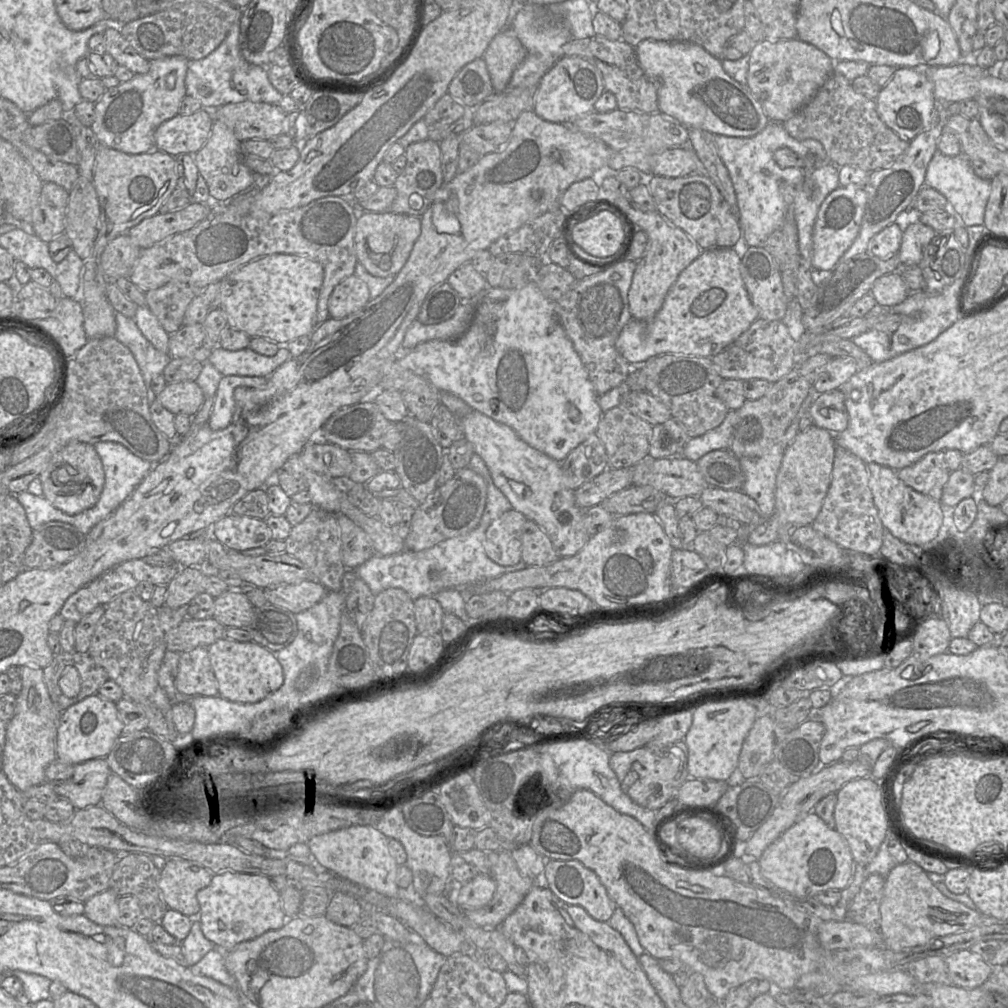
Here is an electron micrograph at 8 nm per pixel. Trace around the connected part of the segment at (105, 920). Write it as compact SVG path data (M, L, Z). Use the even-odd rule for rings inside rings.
M111 889L98 893L84 902L85 916L98 925L118 925L119 896Z

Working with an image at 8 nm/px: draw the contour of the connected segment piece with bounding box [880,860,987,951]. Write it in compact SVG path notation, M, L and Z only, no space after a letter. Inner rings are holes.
M910 860L898 863L885 877L880 915L883 946L893 951L924 945L937 937L969 930L986 923L987 918L978 910L945 896L932 883L927 872Z

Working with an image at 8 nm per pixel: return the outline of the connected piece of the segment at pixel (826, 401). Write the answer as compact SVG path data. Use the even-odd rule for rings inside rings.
M839 389L817 395L808 409L813 425L832 434L843 432L849 423L844 399L844 394Z

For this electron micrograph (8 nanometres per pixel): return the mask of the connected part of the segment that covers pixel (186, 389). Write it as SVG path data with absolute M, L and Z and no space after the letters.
M182 381L167 383L156 400L174 415L194 416L203 405L205 395L196 381Z

